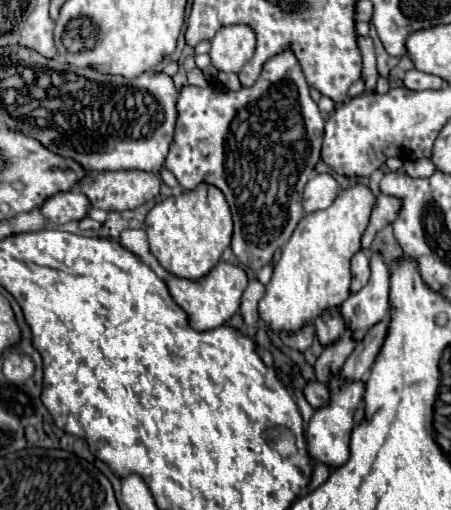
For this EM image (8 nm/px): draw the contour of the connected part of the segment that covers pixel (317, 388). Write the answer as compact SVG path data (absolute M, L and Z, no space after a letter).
M311 382L311 384L305 386L305 398L307 398L307 402L311 404L313 410L329 404L329 396L331 396L329 388L323 386L321 382Z

